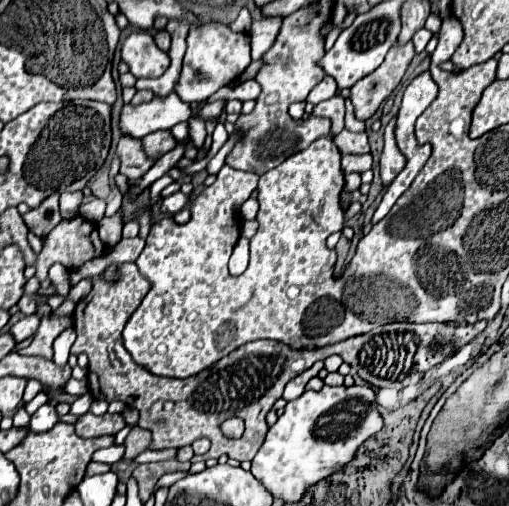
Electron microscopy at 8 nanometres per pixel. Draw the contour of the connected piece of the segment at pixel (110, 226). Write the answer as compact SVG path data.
M118 210L114 216L104 216L98 224L98 232L104 244L114 248L122 240L122 226L124 226L124 214Z

